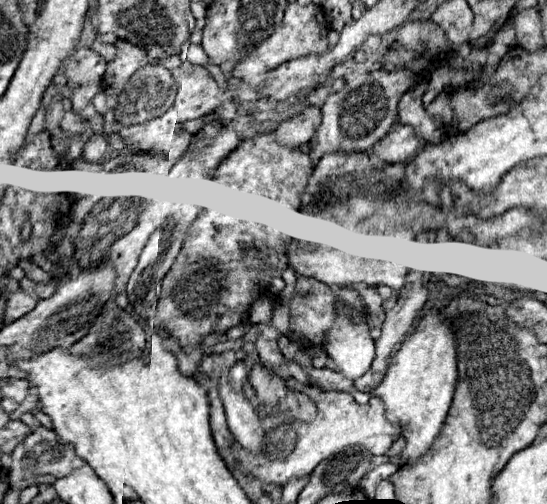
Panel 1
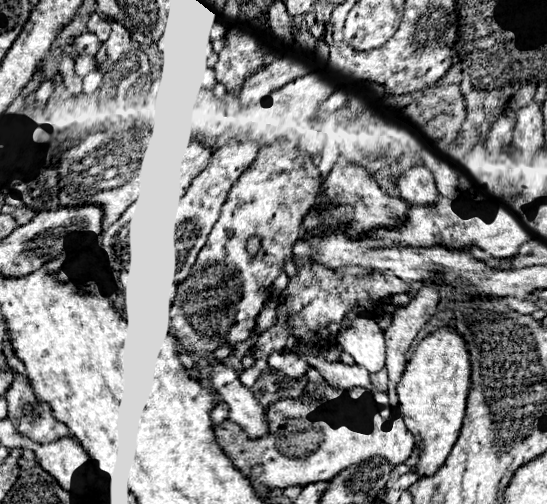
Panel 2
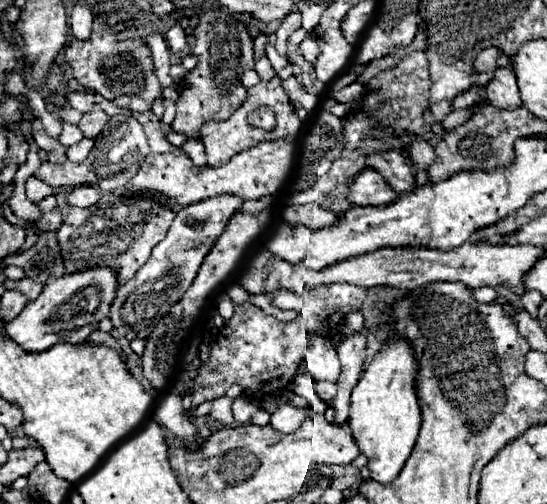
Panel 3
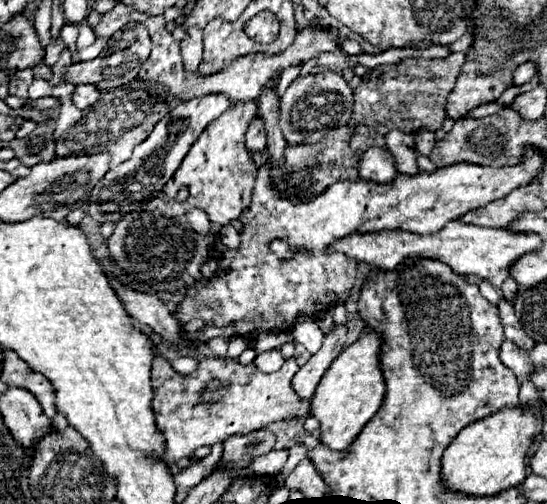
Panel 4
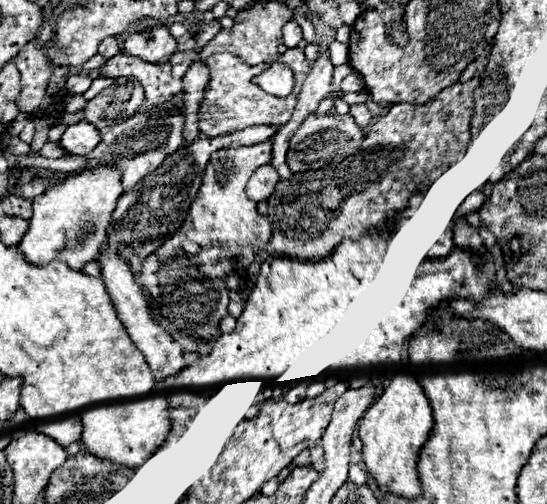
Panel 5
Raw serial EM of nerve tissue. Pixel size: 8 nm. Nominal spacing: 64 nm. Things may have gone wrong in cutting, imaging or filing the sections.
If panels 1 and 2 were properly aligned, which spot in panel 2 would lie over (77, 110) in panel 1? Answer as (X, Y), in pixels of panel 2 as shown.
(67, 85)

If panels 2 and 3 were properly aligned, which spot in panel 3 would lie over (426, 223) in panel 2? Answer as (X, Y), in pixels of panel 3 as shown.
(372, 220)

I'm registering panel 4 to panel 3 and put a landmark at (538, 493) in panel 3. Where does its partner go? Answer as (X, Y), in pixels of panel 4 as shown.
(493, 482)

